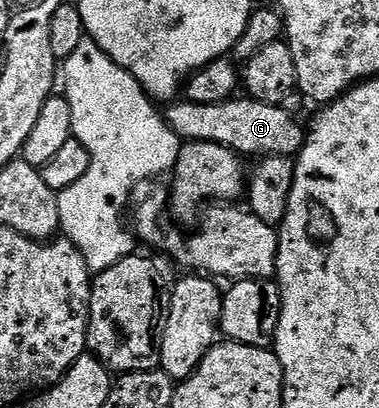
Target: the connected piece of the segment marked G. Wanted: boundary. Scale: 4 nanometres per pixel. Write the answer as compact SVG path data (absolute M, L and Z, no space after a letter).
M249 98L225 100L212 106L200 106L189 102L174 102L165 109L166 123L183 142L199 140L212 142L249 158L267 156L297 157L298 151L306 143L306 132L300 125L299 117L284 114L280 104L265 104Z

